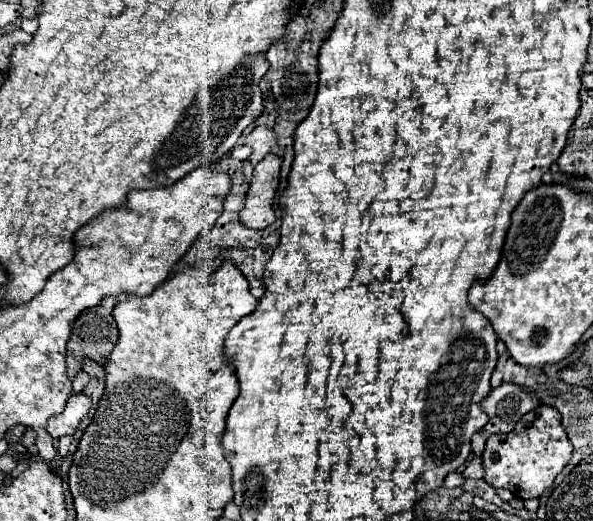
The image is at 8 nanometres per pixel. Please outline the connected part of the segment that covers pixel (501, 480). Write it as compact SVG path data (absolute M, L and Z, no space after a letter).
M538 405L520 417L512 433L492 435L486 439L486 449L482 453L484 481L496 489L512 491L518 499L534 499L552 487L556 475L568 465L570 457L572 445L562 429L558 409Z

